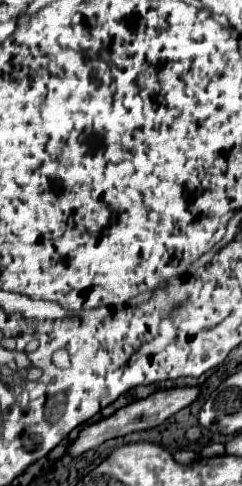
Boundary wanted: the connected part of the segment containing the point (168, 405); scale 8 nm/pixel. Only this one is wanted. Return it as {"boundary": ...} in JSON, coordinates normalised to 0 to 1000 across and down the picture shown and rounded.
{"boundary":[[[715,796],[715,800],[682,800],[682,805],[640,805],[632,813],[616,813],[607,821],[583,821],[583,825],[558,825],[508,842],[492,842],[483,850],[467,850],[459,858],[442,862],[417,862],[409,870],[384,870],[368,879],[351,879],[318,907],[293,912],[293,920],[277,924],[277,940],[318,940],[368,924],[393,924],[409,920],[417,912],[434,912],[442,903],[475,903],[475,899],[508,899],[525,891],[550,891],[550,887],[591,887],[591,883],[624,883],[624,879],[649,879],[665,874],[682,862],[698,862],[707,854],[723,854],[731,846],[781,837],[798,825],[814,825],[831,809],[831,796]]]}

